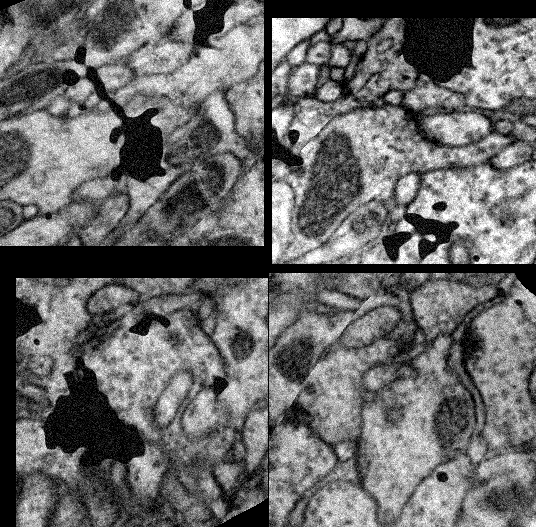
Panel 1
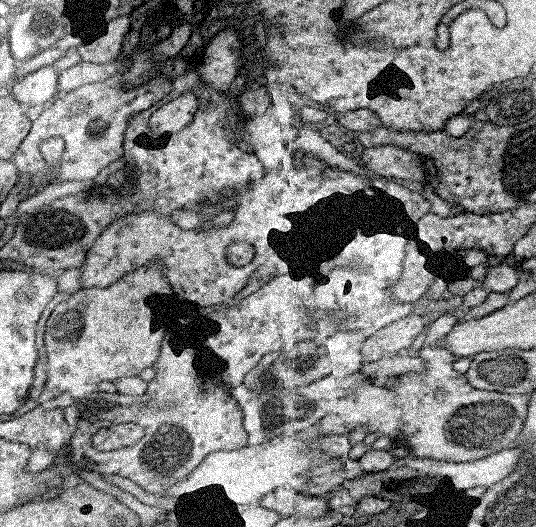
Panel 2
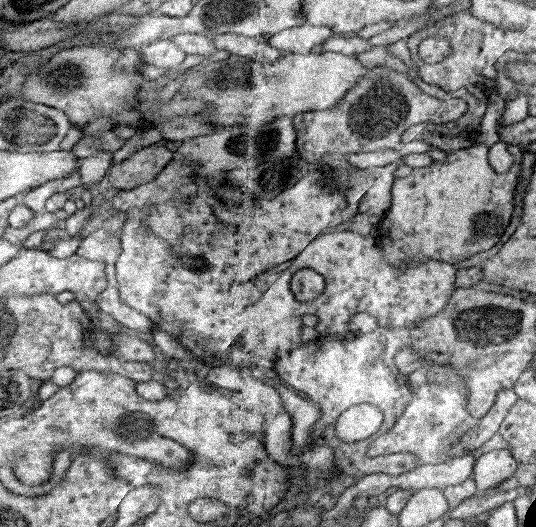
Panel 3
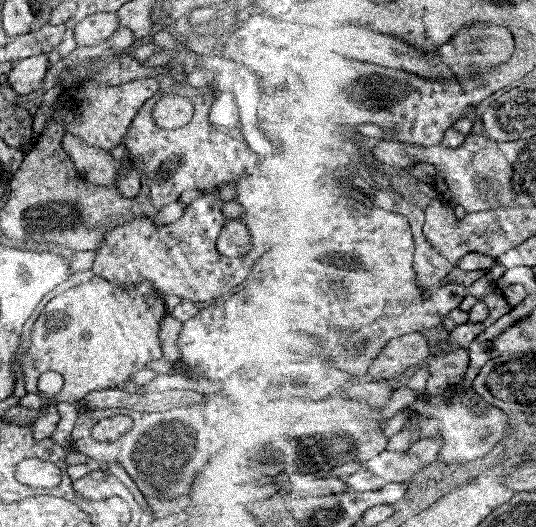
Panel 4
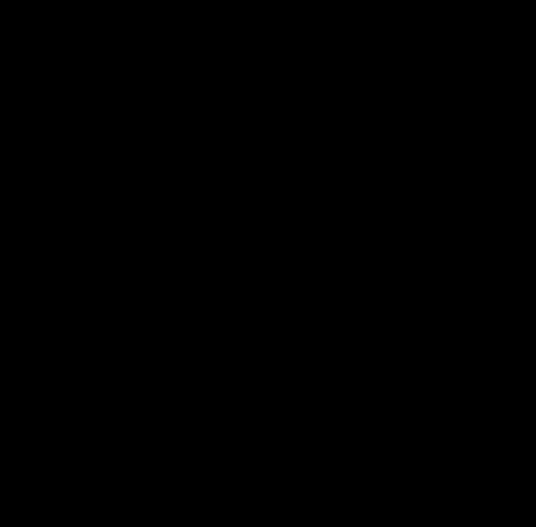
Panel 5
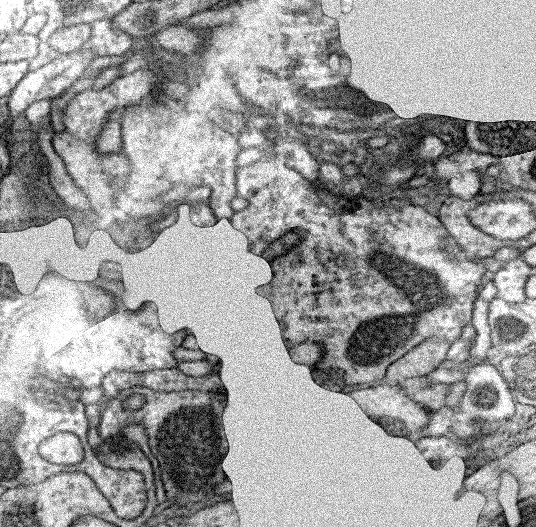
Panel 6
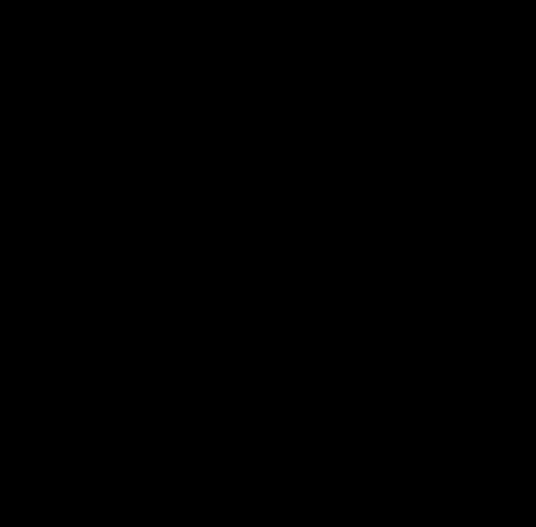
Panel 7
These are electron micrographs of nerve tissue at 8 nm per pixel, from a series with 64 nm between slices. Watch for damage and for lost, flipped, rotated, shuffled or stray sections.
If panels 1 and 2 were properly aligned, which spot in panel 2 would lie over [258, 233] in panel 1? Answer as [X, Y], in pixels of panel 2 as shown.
[286, 288]

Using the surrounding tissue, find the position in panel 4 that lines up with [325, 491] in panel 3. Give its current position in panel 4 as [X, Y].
[197, 39]

